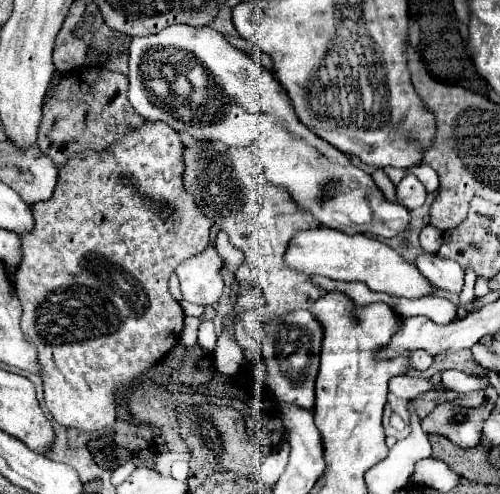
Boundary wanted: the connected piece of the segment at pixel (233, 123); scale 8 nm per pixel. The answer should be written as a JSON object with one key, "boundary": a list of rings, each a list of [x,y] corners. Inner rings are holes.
{"boundary":[[[170,25],[156,35],[134,37],[128,53],[128,99],[144,119],[164,121],[198,141],[224,143],[228,149],[252,145],[252,159],[268,181],[292,195],[298,209],[314,215],[324,227],[348,235],[372,233],[376,237],[396,237],[404,229],[404,221],[410,219],[408,211],[388,201],[370,175],[354,167],[344,153],[300,123],[274,73],[232,47],[210,25]],[[186,67],[192,69],[190,83],[194,91],[188,103],[176,103],[172,83],[176,73]]]}

